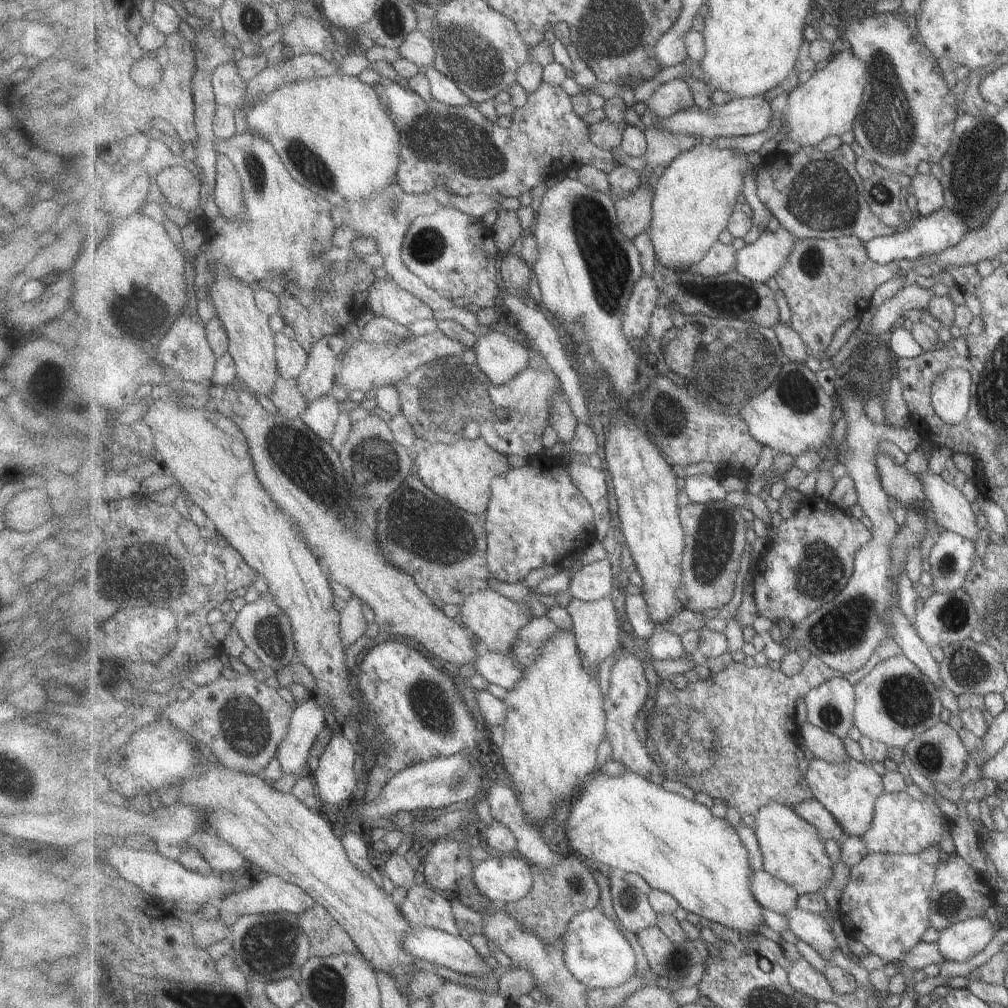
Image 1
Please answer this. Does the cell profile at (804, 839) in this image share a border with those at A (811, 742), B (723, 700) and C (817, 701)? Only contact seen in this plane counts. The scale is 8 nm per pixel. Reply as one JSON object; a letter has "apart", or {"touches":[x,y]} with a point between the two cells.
{"A":"apart","B":{"touches":[774,801]},"C":"apart"}

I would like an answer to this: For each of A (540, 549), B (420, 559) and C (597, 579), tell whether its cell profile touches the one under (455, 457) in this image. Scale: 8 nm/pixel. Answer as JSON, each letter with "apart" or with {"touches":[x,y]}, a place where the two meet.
{"A":{"touches":[491,489]},"B":{"touches":[444,498]},"C":"apart"}

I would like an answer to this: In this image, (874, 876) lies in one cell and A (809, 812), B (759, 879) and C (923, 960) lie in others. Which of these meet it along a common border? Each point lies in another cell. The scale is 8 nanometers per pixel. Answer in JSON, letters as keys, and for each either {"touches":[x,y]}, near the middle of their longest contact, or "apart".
{"A":"apart","B":"apart","C":{"touches":[906,953]}}

